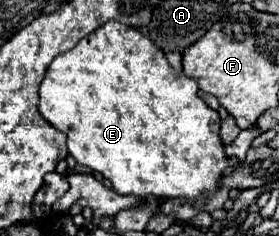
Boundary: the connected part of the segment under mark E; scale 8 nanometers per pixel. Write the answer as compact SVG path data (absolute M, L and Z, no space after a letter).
M109 20L103 26L99 26L95 32L91 32L89 36L85 36L75 48L71 48L69 52L57 56L47 72L45 78L39 86L39 114L53 124L57 130L61 130L67 136L67 146L69 146L69 154L77 160L77 164L87 166L99 174L103 174L103 178L107 178L111 182L111 186L119 192L119 194L135 194L137 198L147 198L149 194L153 196L161 196L161 198L179 198L179 196L187 196L187 198L197 198L201 194L213 194L219 188L219 180L223 170L229 166L227 164L227 156L223 152L223 142L219 138L219 114L215 110L211 110L199 96L197 96L197 82L193 82L191 78L187 78L183 72L177 72L171 68L171 64L167 62L165 54L147 38L143 36L137 28L125 26L117 20Z

